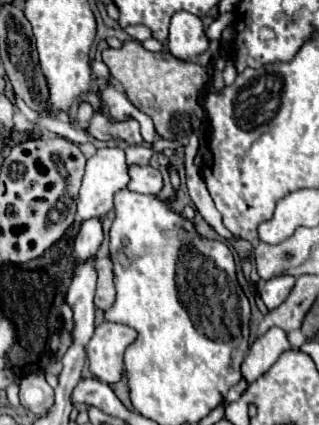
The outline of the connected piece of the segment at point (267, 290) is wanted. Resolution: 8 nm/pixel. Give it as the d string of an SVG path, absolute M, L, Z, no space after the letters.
M280 275L280 277L272 277L270 281L266 281L260 289L260 297L262 297L264 305L270 311L280 307L280 303L284 303L284 299L290 295L294 283L296 283L296 279L292 275Z

